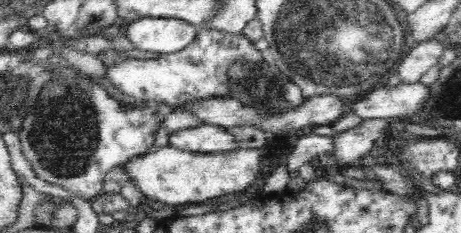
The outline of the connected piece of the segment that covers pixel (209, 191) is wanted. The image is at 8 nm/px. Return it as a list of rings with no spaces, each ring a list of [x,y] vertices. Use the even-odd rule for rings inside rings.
[[[164,146],[124,164],[130,180],[144,196],[179,208],[248,189],[260,173],[260,148],[200,153]]]

